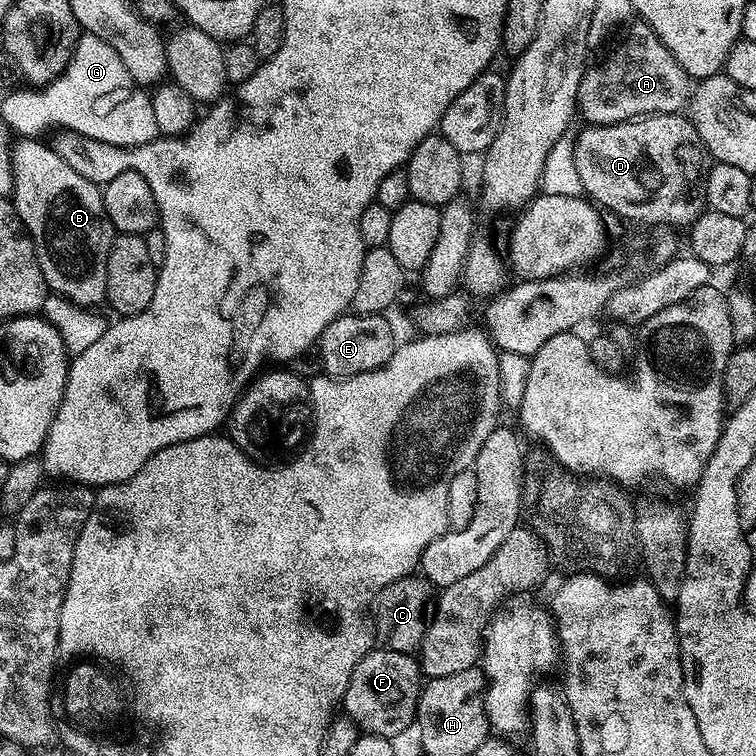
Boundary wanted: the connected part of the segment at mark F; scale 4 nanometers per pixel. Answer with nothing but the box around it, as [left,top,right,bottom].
[342,646,422,738]

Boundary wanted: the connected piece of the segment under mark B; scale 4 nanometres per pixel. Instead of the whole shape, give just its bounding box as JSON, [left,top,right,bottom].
[11,138,114,310]

